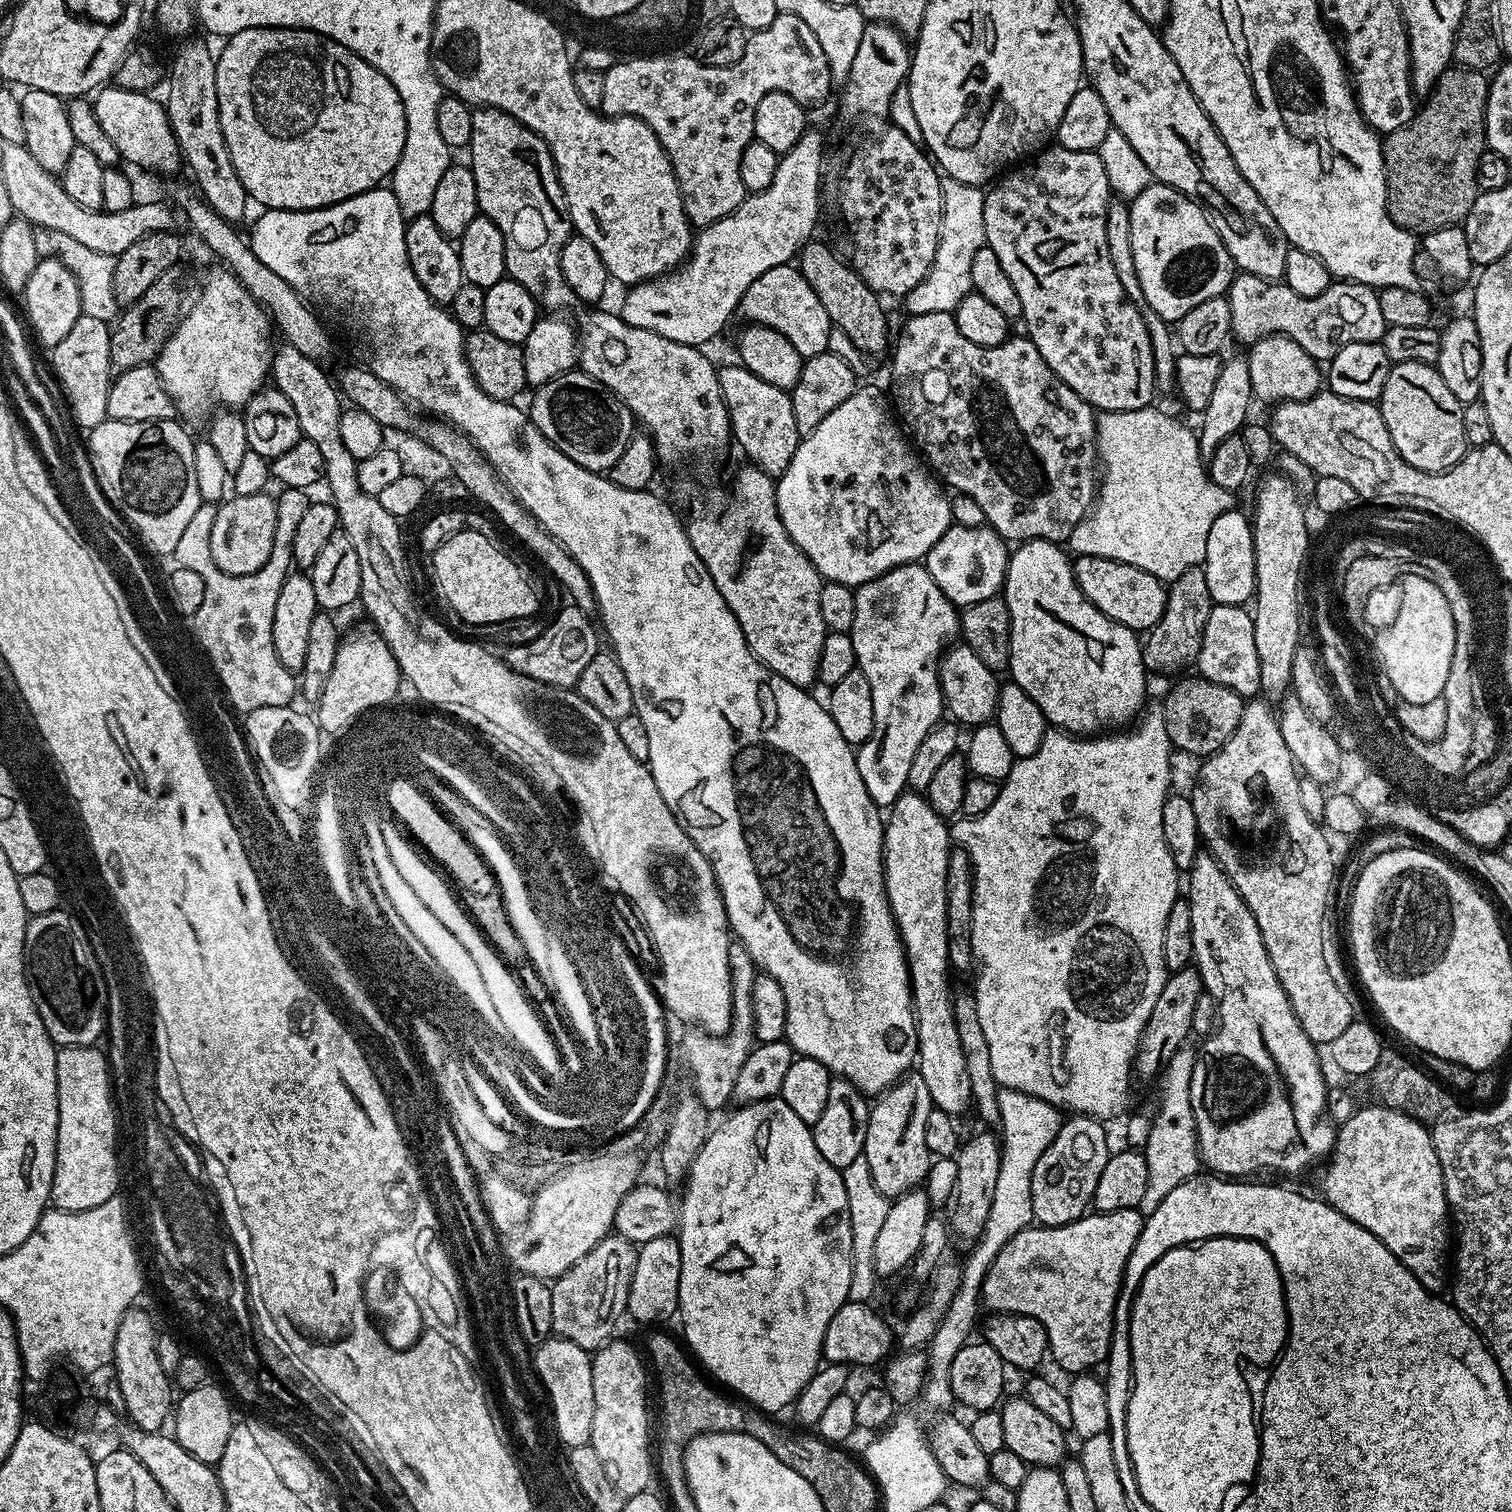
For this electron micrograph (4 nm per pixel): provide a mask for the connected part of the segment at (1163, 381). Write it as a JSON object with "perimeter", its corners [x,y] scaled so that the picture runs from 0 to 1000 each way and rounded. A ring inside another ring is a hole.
{"perimeter":[[[740,131],[733,132],[731,136],[731,163],[734,165],[734,173],[739,181],[739,187],[742,187],[742,192],[745,192],[746,199],[753,204],[758,213],[758,218],[761,221],[761,229],[763,234],[763,250],[765,259],[778,259],[778,236],[779,228],[776,224],[776,218],[773,212],[769,212],[764,205],[758,200],[758,194],[755,194],[755,187],[753,187],[753,179],[750,176],[750,163],[747,160],[747,135],[747,133]]]}

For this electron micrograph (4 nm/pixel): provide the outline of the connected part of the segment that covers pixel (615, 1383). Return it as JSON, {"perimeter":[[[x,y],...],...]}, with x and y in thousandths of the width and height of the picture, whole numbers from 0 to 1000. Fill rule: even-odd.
{"perimeter":[[[405,885],[402,888],[399,889],[397,892],[394,892],[392,897],[392,913],[393,914],[393,940],[392,941],[391,956],[393,959],[396,959],[396,964],[398,964],[398,970],[401,970],[401,978],[403,978],[403,980],[406,980],[406,983],[410,986],[410,989],[415,991],[422,988],[423,987],[429,986],[429,981],[433,979],[433,958],[429,956],[429,913],[430,915],[430,910],[426,908],[426,902],[423,900],[423,897],[421,895],[421,892],[418,889],[415,889],[413,886]]]}

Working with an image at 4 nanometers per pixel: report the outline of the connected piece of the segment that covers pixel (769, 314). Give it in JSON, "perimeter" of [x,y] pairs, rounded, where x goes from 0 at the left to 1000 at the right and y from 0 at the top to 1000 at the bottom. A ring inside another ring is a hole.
{"perimeter":[[[523,174],[512,176],[512,179],[507,179],[504,184],[499,184],[499,187],[496,187],[496,192],[491,194],[488,206],[490,210],[493,209],[493,212],[515,218],[515,221],[517,221],[530,236],[540,235],[548,232],[550,212],[546,208],[546,202],[541,200],[541,194],[538,194],[536,187],[533,187],[528,177]]]}

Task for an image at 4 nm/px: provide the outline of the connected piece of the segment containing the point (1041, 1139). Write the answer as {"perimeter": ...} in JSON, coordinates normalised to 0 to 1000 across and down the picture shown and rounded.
{"perimeter":[[[667,720],[661,720],[660,734],[663,734],[663,745],[660,747],[661,771],[660,782],[657,784],[657,796],[655,797],[655,806],[652,806],[652,813],[649,813],[646,822],[640,826],[638,831],[640,831],[636,833],[634,856],[631,856],[631,861],[628,861],[628,866],[626,866],[626,872],[623,872],[623,877],[620,877],[612,894],[614,907],[610,926],[614,929],[618,926],[628,929],[630,928],[630,917],[627,913],[628,901],[631,901],[632,892],[641,886],[640,880],[646,874],[646,864],[647,866],[649,862],[648,852],[651,850],[651,844],[657,832],[660,832],[660,827],[663,827],[663,824],[665,824],[665,821],[668,821],[671,816],[683,809],[681,782],[684,771],[687,771],[687,766],[692,763],[692,758],[694,758],[694,755],[700,753],[700,747],[704,742],[702,733],[698,733],[694,729]]]}

